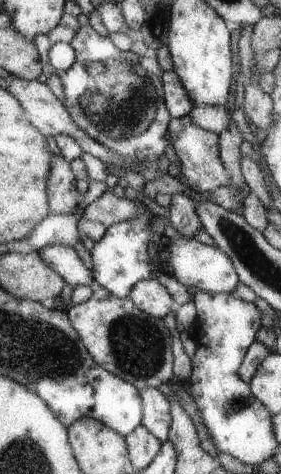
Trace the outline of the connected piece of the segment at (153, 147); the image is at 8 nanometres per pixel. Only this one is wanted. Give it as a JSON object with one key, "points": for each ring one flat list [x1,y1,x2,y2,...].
{"points":[[91,25,81,26,71,43,73,46,76,58,74,64,68,70,60,73,62,86,64,89,64,94,66,98,66,108,71,116,71,119,88,135,91,139,99,142,102,146,105,146,111,153,118,155,123,161,128,163,133,163,134,165,141,165,142,163,148,163,149,161,154,163,159,158,164,156,166,148,170,146,170,135,169,135,169,122,171,119,171,114,165,105,165,100,163,99,163,87,161,82,161,76,163,71,160,63,156,57,151,56,140,56,139,54,133,53,132,51,121,51,112,43,109,36,102,36,99,34]]}

